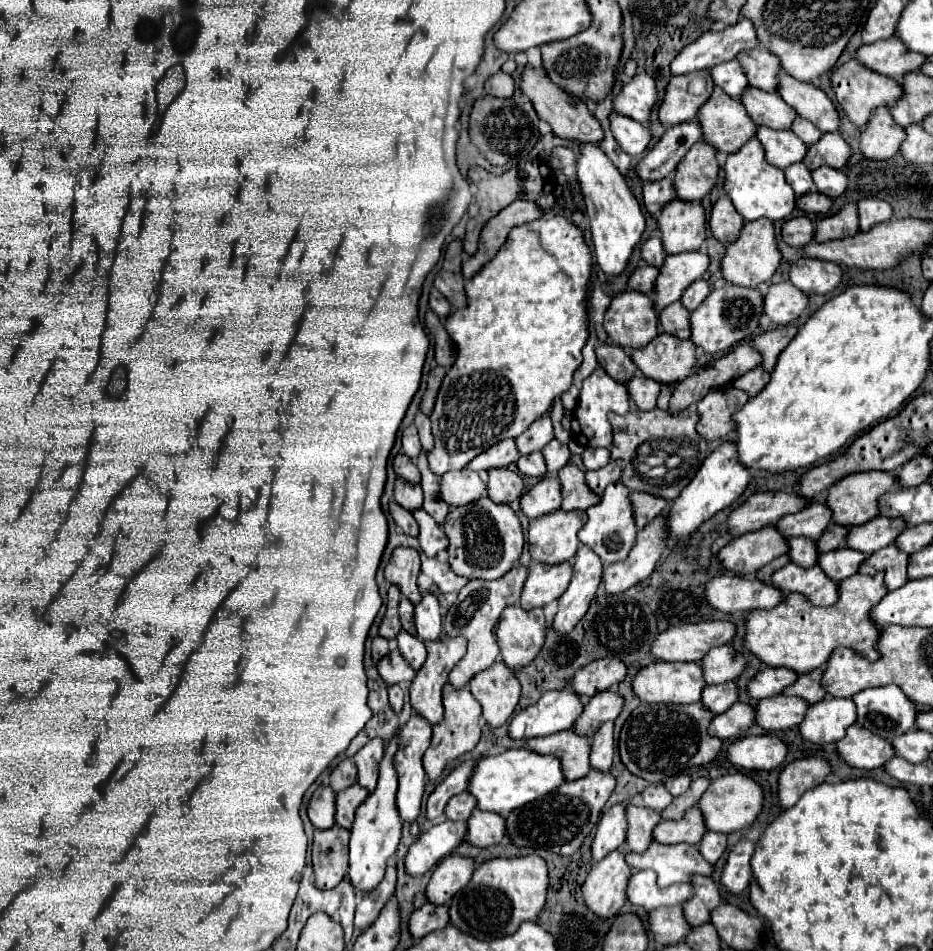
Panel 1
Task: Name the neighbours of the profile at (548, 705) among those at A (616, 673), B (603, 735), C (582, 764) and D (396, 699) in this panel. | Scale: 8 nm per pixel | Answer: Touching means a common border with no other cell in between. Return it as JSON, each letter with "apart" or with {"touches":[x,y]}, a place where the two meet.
{"A":{"touches":[576,692]},"B":"apart","C":{"touches":[547,735]},"D":"apart"}

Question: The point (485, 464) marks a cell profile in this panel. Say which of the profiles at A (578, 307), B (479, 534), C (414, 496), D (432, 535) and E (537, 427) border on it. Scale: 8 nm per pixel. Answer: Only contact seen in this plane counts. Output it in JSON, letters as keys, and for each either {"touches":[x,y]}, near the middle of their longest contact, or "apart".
{"A":{"touches":[490,447]},"B":"apart","C":"apart","D":"apart","E":{"touches":[517,446]}}

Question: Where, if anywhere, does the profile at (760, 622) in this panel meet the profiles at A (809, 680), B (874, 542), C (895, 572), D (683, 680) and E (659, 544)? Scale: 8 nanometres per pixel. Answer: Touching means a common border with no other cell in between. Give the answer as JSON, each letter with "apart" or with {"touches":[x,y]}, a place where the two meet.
{"A":{"touches":[811,671]},"B":"apart","C":{"touches":[876,573]},"D":"apart","E":"apart"}

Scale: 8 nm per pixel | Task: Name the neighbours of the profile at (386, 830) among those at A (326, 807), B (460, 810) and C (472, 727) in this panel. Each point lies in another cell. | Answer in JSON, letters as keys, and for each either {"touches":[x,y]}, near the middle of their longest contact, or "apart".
{"A":"apart","B":"apart","C":"apart"}

